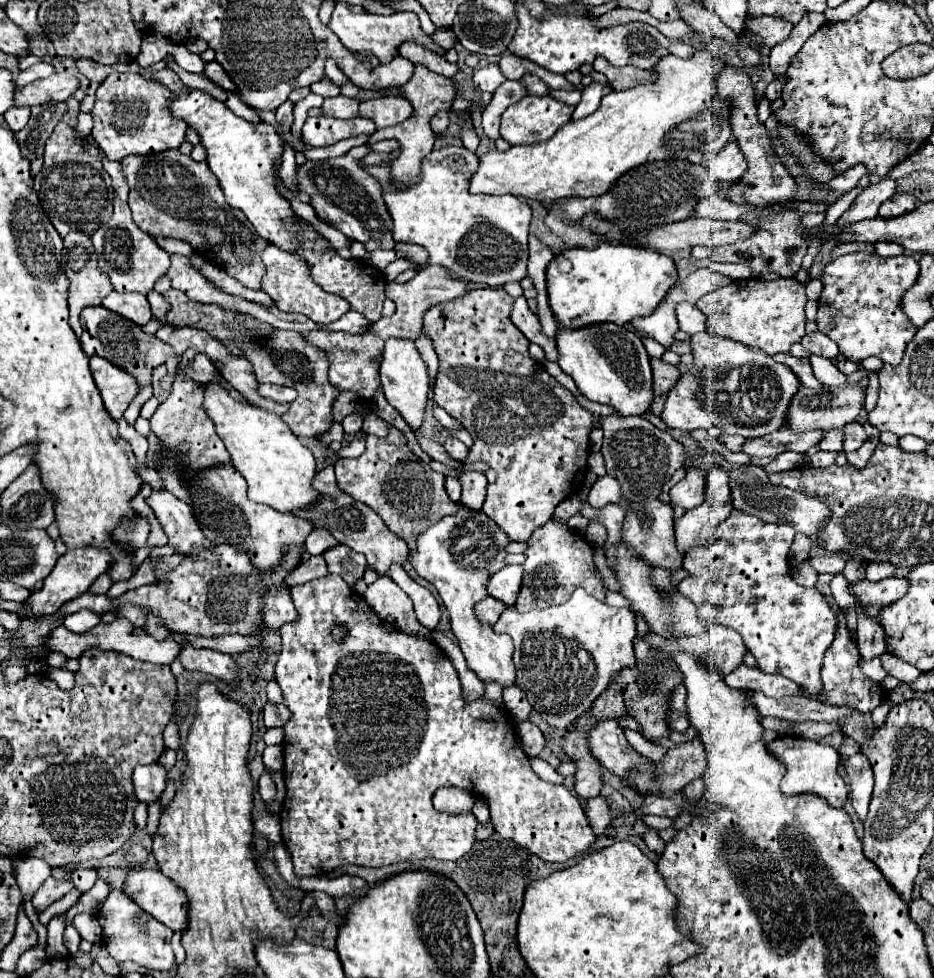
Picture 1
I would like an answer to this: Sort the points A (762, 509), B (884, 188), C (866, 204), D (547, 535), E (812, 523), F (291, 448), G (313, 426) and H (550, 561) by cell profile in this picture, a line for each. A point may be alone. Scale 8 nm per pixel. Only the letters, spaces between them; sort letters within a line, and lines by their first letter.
A E
B C
D H
F
G

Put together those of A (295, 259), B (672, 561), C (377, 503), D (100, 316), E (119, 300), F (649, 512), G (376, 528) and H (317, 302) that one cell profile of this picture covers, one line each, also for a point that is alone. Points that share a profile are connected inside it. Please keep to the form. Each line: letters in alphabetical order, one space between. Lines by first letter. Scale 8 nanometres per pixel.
A H
B F
C
D
E
G

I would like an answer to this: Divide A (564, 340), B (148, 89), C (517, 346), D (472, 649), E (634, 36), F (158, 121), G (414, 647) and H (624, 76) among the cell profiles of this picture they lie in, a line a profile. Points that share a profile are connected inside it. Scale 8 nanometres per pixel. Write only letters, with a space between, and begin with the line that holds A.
A
B F
C
D
E
G
H

